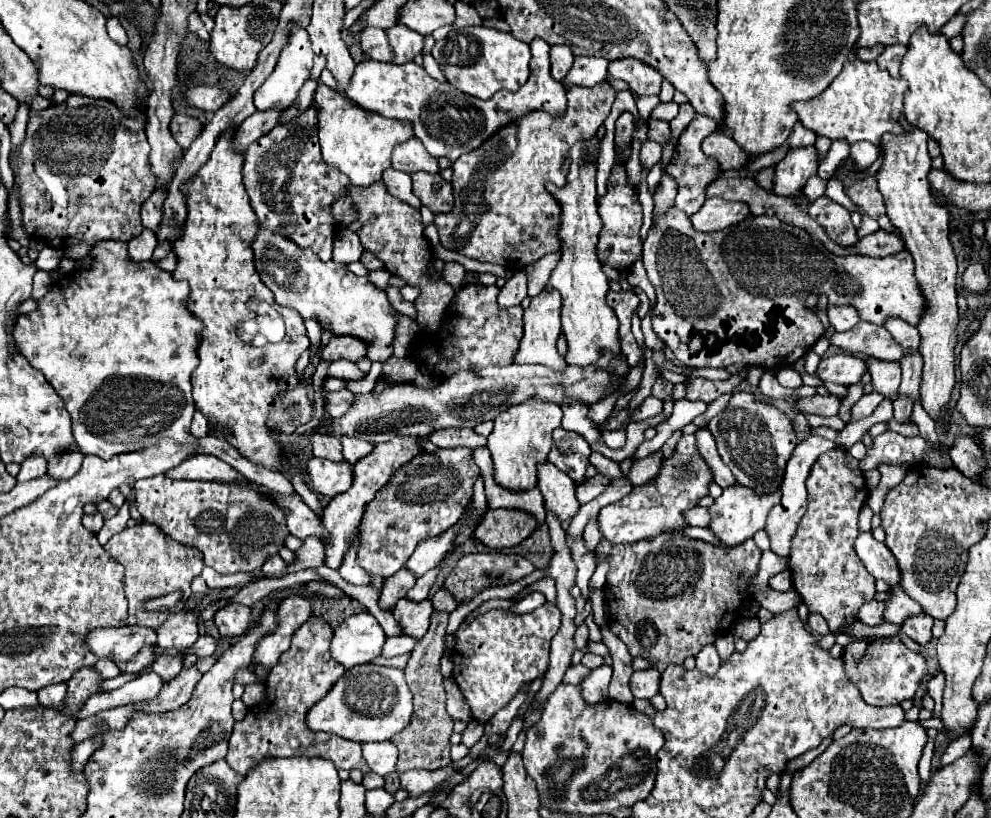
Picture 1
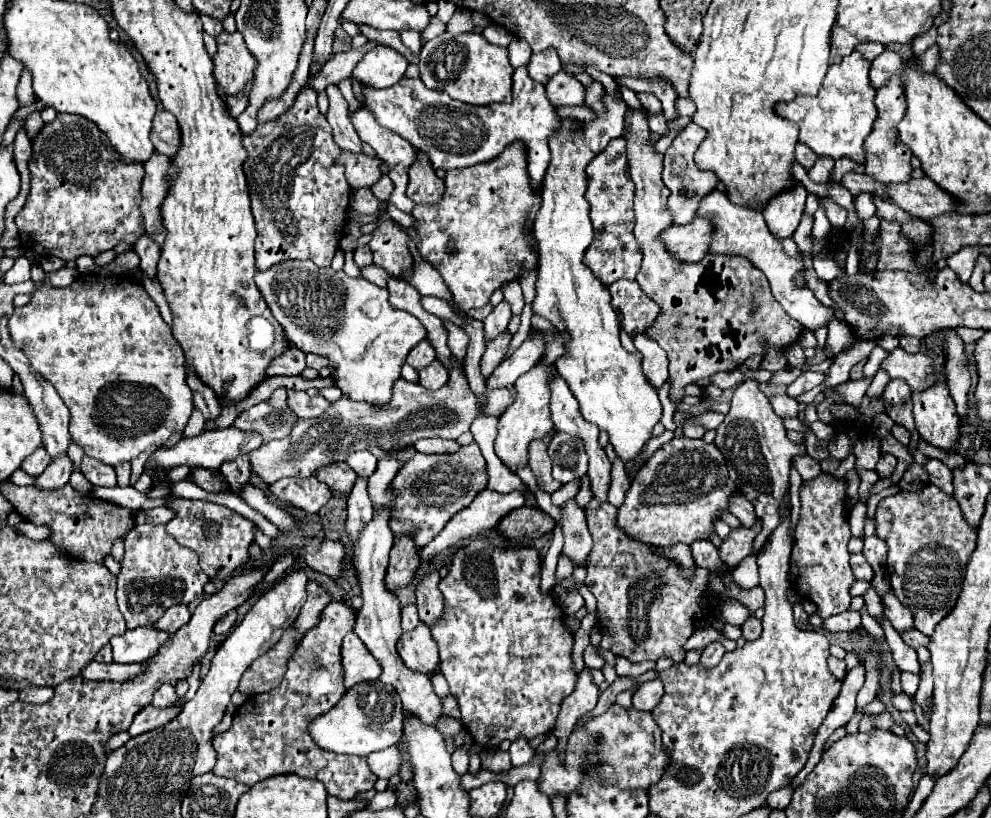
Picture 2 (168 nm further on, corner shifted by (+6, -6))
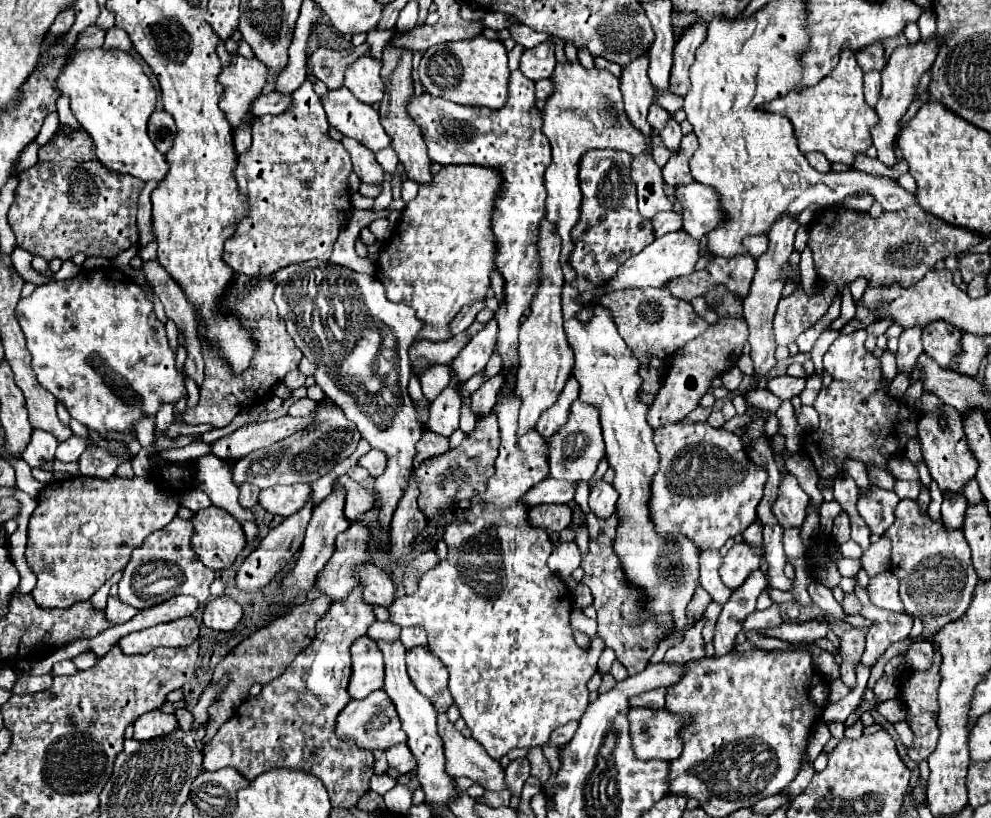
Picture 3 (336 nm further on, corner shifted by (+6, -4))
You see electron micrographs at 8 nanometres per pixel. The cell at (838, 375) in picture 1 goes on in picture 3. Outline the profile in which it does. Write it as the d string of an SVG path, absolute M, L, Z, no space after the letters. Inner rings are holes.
M787 374L771 378L767 382L767 390L771 390L781 400L791 400L793 396L799 396L803 388L805 388L803 378L793 378L793 376L787 376Z

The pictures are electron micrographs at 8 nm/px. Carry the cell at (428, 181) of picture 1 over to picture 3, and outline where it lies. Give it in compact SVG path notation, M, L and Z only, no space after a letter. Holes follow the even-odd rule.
M387 46L383 50L383 66L381 66L381 78L385 82L385 96L381 100L381 124L387 130L387 134L391 136L391 146L399 156L399 162L405 166L407 178L425 184L431 182L431 160L427 156L427 146L423 142L421 136L421 128L413 122L413 118L409 118L407 112L407 104L409 98L413 98L413 78L411 78L411 60L413 60L413 52L399 48L399 46Z

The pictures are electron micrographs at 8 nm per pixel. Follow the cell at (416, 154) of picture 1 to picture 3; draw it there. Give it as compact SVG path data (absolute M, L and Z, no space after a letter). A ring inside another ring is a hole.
M347 88L329 90L321 104L325 108L329 126L339 130L343 136L355 138L369 150L381 150L391 144L385 128L379 122L379 114L369 106L359 102Z

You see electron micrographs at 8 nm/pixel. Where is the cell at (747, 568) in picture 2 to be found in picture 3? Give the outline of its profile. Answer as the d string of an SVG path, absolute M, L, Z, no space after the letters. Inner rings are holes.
M755 570L741 588L737 588L729 602L723 606L723 612L715 626L715 654L729 654L735 644L735 636L743 630L745 618L755 612L757 596L761 590L767 588L767 578L761 574L761 570Z

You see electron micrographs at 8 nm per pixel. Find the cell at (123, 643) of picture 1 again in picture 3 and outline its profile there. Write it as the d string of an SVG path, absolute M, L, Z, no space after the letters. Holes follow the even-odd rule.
M195 616L181 618L167 624L157 624L141 632L131 632L119 640L119 646L125 654L147 654L159 646L181 648L189 646L199 636L199 622Z

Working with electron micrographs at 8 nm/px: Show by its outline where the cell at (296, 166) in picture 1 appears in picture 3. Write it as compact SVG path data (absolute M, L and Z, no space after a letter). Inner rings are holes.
M309 74L309 80L301 84L291 96L293 106L281 116L261 116L253 120L253 144L239 156L235 178L241 192L249 198L249 214L241 218L237 230L229 242L225 242L223 260L243 274L275 274L277 270L291 266L293 262L305 260L329 260L333 244L339 236L339 230L345 222L347 212L351 210L347 178L351 170L349 152L341 142L335 142L329 136L327 116L323 112L319 96L313 92L315 78Z

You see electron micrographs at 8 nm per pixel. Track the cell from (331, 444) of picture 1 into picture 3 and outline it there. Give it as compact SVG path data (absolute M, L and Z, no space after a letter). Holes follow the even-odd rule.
M347 474L335 480L335 486L341 484L347 490L347 500L345 500L345 516L349 520L357 520L365 512L377 506L377 496L365 488L361 488L357 482L353 482Z

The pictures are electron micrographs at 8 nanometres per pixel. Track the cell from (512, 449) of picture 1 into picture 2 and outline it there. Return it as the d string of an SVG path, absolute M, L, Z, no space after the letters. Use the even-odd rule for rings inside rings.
M543 332L545 336L545 344L547 344L547 352L545 352L545 358L543 362L539 362L535 368L531 368L527 374L523 374L515 386L517 386L517 398L515 402L501 414L499 418L499 434L497 434L497 440L495 440L495 454L499 456L499 460L515 474L517 468L525 466L527 464L527 450L529 450L529 444L537 438L545 438L547 434L551 434L555 428L553 428L553 422L551 422L551 416L549 416L549 388L547 388L547 378L555 372L555 360L559 356L563 356L563 344L565 344L565 336L551 336L549 332Z

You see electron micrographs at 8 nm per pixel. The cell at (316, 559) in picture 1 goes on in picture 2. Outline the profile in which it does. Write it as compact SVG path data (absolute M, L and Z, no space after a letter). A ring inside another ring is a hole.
M196 662L192 668L192 672L187 678L187 682L189 684L189 689L184 696L184 701L187 702L189 700L192 700L200 686L201 679L200 679L200 669L201 669L201 663Z

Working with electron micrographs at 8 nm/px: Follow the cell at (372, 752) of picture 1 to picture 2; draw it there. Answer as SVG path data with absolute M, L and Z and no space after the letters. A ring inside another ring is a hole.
M391 746L391 748L379 750L379 752L371 752L371 754L367 756L367 762L369 762L369 768L373 770L373 774L375 774L377 778L389 780L391 776L395 776L395 774L399 772L401 756L399 756L397 748Z

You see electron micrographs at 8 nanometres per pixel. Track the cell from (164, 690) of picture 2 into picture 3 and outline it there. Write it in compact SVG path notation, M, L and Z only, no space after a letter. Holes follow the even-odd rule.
M179 708L179 710L175 710L175 716L177 716L177 722L179 722L179 728L191 730L191 726L193 726L193 714L189 710Z

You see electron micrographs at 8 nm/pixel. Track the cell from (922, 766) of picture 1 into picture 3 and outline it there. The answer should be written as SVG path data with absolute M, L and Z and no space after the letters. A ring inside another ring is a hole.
M913 642L913 646L905 654L907 666L911 670L929 670L933 662L933 646L931 642Z

